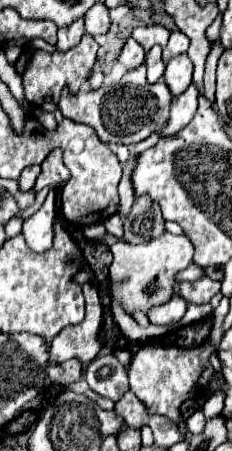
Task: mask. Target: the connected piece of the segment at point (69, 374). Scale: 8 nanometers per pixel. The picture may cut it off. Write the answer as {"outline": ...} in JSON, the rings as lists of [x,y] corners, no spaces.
{"outline":[[[69,359],[61,365],[55,367],[49,365],[46,368],[47,379],[57,385],[71,385],[81,379],[81,373],[83,373],[83,363],[77,359]]]}

